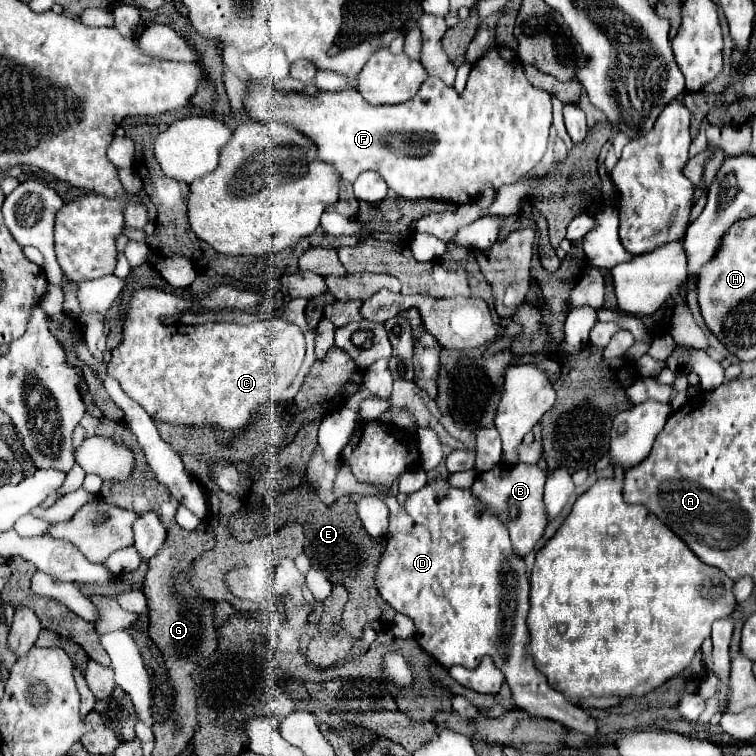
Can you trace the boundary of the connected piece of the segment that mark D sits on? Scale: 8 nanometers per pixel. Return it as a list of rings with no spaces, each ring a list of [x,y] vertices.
[[[442,477],[428,481],[426,487],[410,493],[404,505],[398,505],[392,493],[390,497],[384,497],[384,501],[390,509],[388,543],[376,567],[376,589],[390,607],[414,621],[414,637],[418,645],[446,669],[454,665],[472,669],[478,667],[478,661],[484,655],[494,657],[494,665],[504,673],[518,709],[530,713],[532,717],[560,721],[576,733],[598,741],[600,735],[596,719],[554,691],[526,655],[526,641],[530,637],[526,627],[530,583],[524,559],[514,555],[506,525],[498,521],[498,515],[494,515],[488,507],[482,507],[472,489],[450,487],[450,483]]]

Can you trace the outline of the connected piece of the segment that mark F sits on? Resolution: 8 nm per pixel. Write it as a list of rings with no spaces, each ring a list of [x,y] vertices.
[[[500,45],[474,63],[464,95],[458,95],[452,87],[444,85],[442,79],[428,77],[410,101],[374,107],[352,87],[304,95],[268,79],[252,79],[252,85],[244,89],[244,109],[254,121],[286,123],[298,129],[316,145],[318,159],[330,163],[344,181],[354,183],[362,171],[372,169],[382,175],[392,191],[406,199],[442,199],[458,205],[470,203],[482,188],[497,190],[528,175],[546,153],[552,121],[550,95],[536,89],[524,77],[516,53]]]

